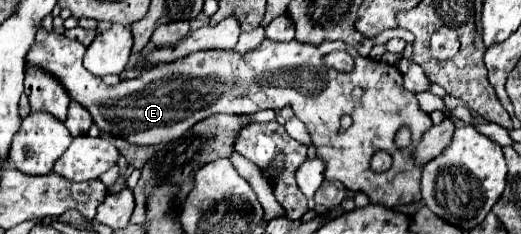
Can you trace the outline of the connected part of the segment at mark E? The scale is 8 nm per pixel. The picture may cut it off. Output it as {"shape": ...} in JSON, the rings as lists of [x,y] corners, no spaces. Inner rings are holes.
{"shape":[[[38,26],[34,44],[26,58],[26,70],[28,66],[40,66],[40,70],[48,70],[58,82],[62,82],[72,102],[82,104],[90,112],[92,122],[98,126],[100,134],[120,136],[136,146],[154,146],[154,144],[172,142],[180,138],[180,134],[190,130],[196,122],[212,114],[254,114],[266,108],[282,110],[284,106],[290,106],[296,118],[300,118],[304,126],[308,128],[312,136],[312,144],[316,146],[316,156],[326,164],[326,170],[324,170],[326,180],[340,180],[350,192],[364,192],[372,204],[382,204],[386,208],[392,208],[398,204],[412,204],[414,200],[420,202],[420,168],[412,162],[408,148],[396,146],[394,136],[400,130],[400,126],[410,126],[412,146],[416,146],[424,130],[432,126],[432,120],[428,114],[424,114],[418,108],[416,96],[404,90],[402,74],[396,70],[396,66],[386,64],[382,60],[362,58],[352,46],[344,42],[322,42],[320,46],[312,46],[312,44],[304,44],[296,40],[274,42],[266,38],[258,48],[248,50],[246,54],[238,54],[236,50],[196,52],[170,64],[158,64],[150,70],[144,70],[138,78],[118,82],[116,86],[106,86],[102,78],[90,74],[82,66],[84,52],[86,48],[80,42],[68,40],[62,34],[54,34]],[[334,50],[346,50],[348,54],[354,56],[352,72],[338,72],[334,68],[328,70],[324,66],[320,68],[320,56],[326,56]],[[354,88],[362,88],[364,94],[360,98],[352,98]],[[344,114],[348,114],[354,120],[348,130],[340,130],[340,118]],[[378,150],[386,150],[392,156],[392,168],[382,174],[376,174],[370,170],[370,158]]]}

